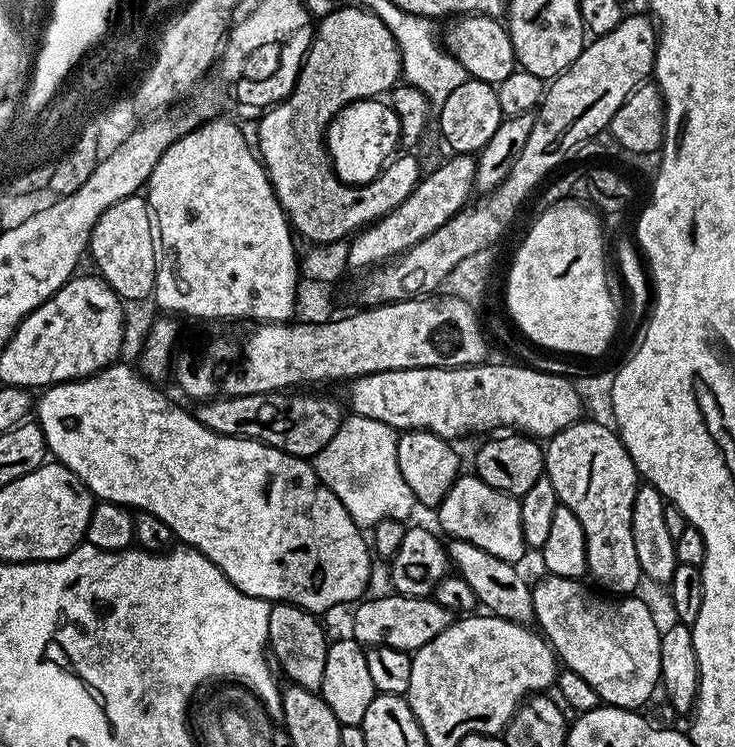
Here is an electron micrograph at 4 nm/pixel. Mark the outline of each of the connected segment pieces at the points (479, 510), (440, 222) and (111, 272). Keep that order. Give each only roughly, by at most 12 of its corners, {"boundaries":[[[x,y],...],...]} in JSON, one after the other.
{"boundaries":[[[475,474],[434,515],[441,533],[519,565],[519,499]],[[452,154],[351,237],[371,270],[430,238],[473,199],[476,156]],[[143,195],[114,202],[88,239],[121,301],[156,290],[158,240]]]}

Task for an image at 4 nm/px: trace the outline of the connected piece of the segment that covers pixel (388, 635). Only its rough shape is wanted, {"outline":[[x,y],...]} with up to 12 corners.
{"outline":[[434,598],[355,605],[352,639],[409,654],[454,616]]}

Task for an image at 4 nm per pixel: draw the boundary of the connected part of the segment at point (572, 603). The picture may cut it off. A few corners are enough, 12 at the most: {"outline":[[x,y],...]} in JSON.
{"outline":[[543,577],[535,623],[613,708],[643,709],[661,625],[632,594]]}

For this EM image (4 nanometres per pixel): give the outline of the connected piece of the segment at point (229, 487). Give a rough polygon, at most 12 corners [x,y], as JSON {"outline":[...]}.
{"outline":[[135,367],[39,393],[97,501],[313,614],[369,541],[307,459],[226,437]]}

